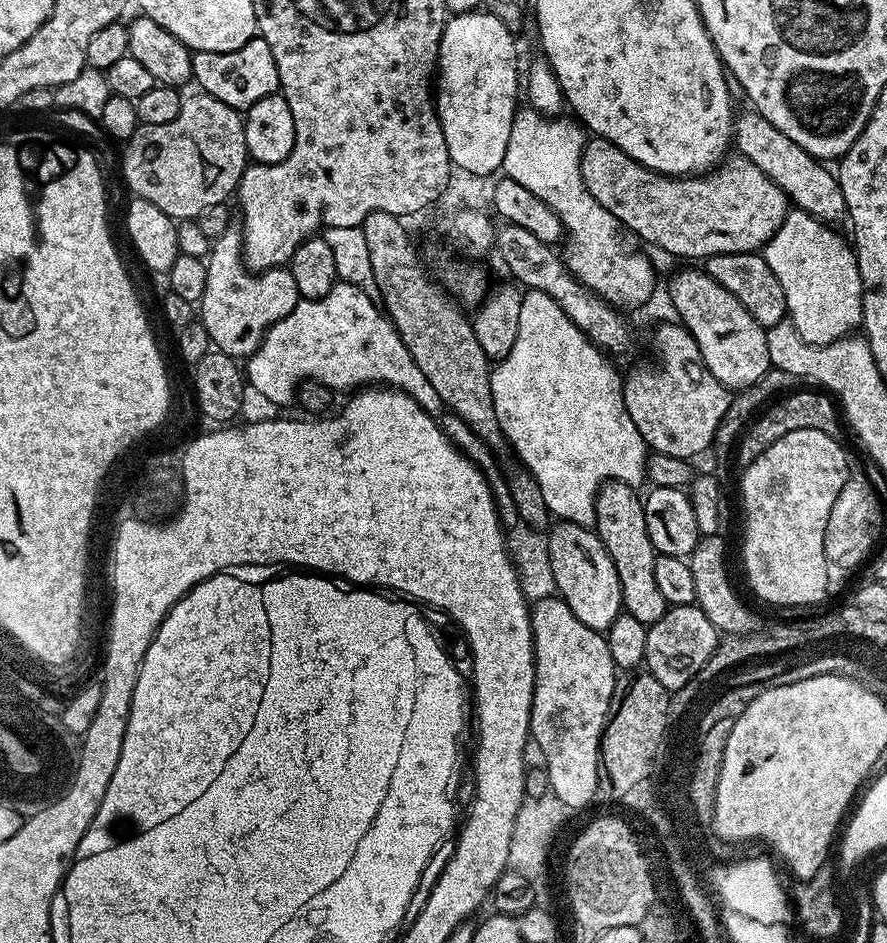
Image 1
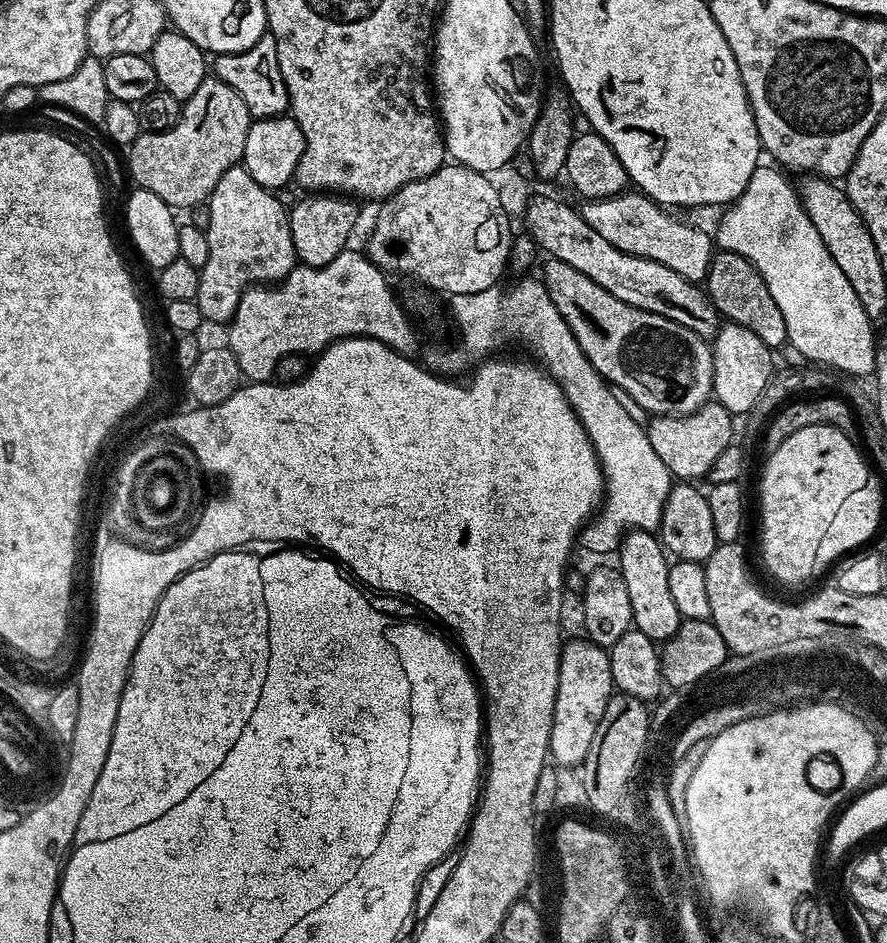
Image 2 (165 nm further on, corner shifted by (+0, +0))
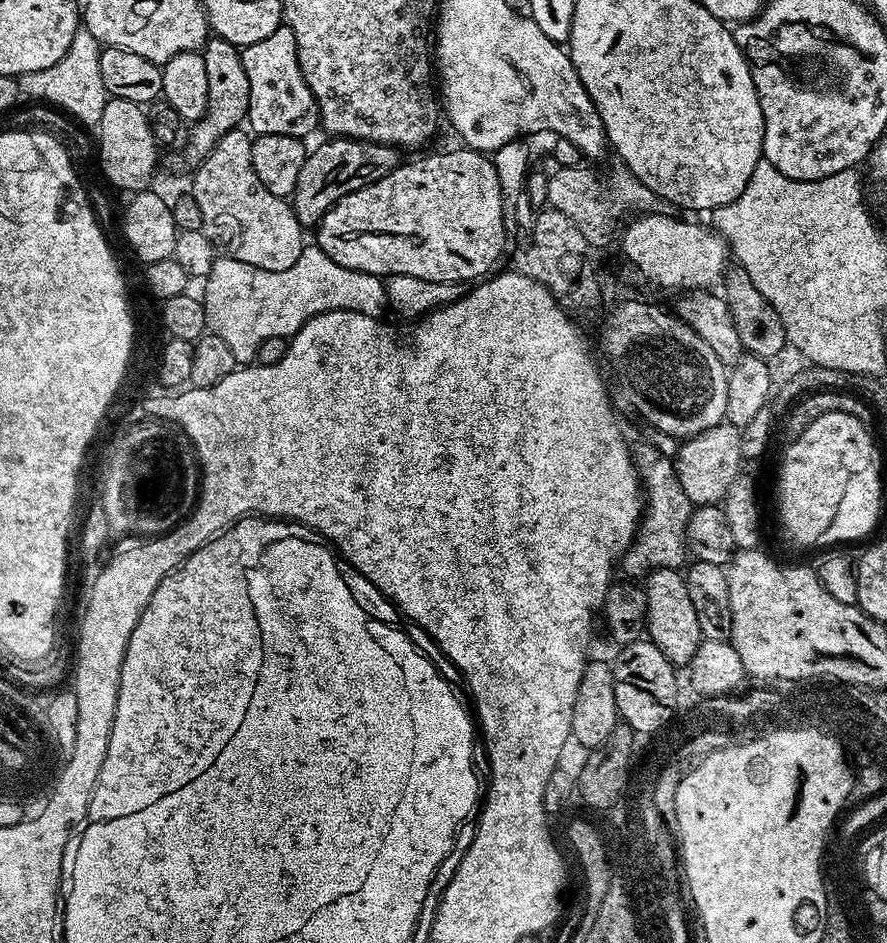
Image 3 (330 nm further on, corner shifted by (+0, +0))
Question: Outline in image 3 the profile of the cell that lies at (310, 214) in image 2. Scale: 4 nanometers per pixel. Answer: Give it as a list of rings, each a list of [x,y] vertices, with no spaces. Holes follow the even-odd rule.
[[[328,138],[325,141],[325,144],[318,145],[313,152],[311,149],[305,155],[302,170],[298,170],[296,189],[290,197],[294,214],[305,230],[315,229],[339,200],[346,198],[352,192],[357,192],[374,182],[378,182],[378,178],[386,178],[386,174],[390,174],[395,168],[399,168],[402,163],[401,153],[388,144],[372,144],[369,140],[351,138]]]

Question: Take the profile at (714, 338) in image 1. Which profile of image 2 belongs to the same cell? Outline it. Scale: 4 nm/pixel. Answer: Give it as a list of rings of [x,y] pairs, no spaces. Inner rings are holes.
[[[728,322],[721,327],[711,341],[712,357],[714,358],[714,386],[712,394],[715,403],[724,407],[727,412],[733,414],[751,413],[752,408],[758,402],[762,390],[770,382],[774,365],[772,365],[773,349],[758,338],[758,334],[753,334],[751,330],[746,330],[746,326]]]

